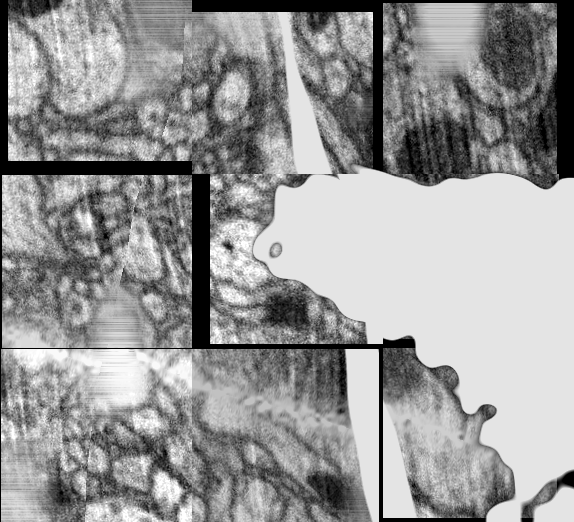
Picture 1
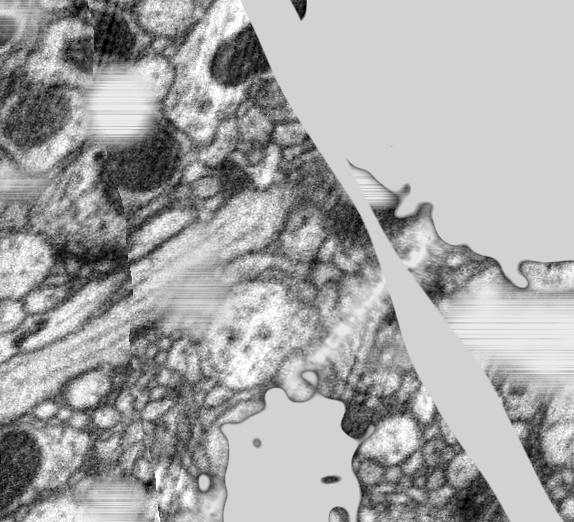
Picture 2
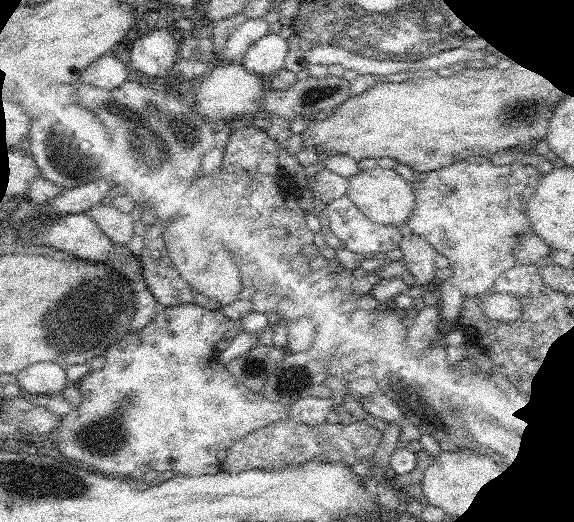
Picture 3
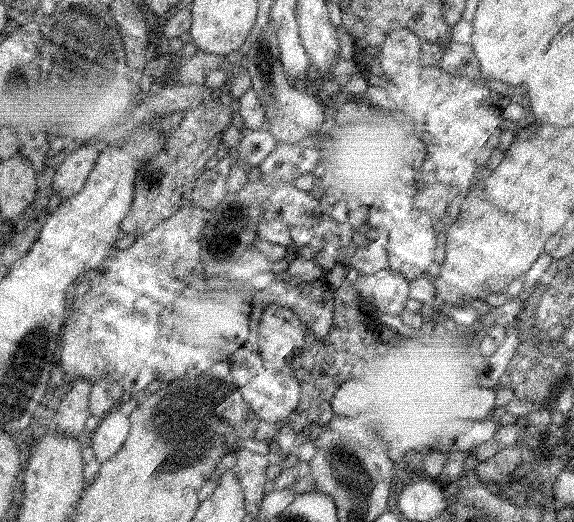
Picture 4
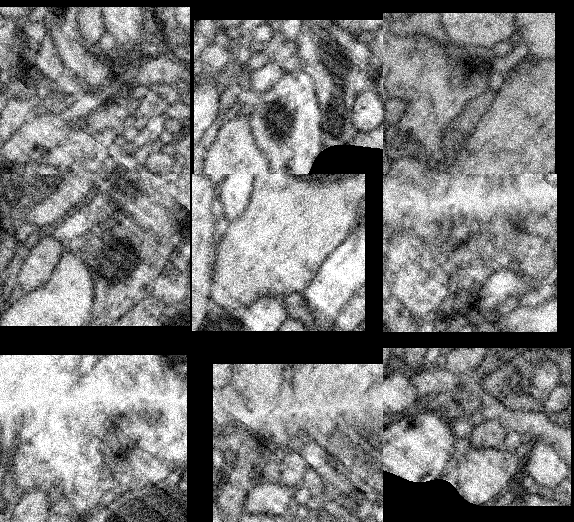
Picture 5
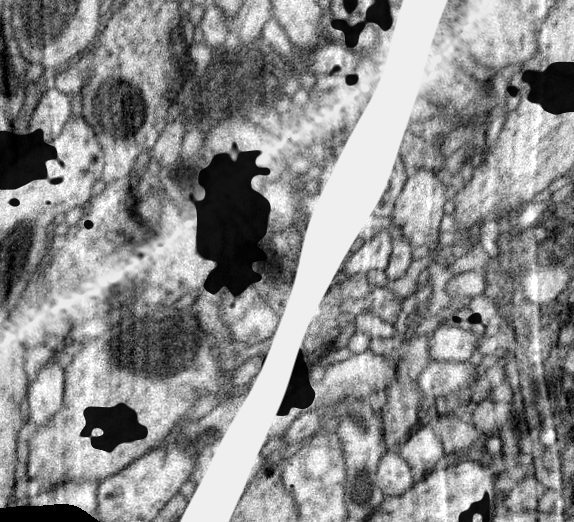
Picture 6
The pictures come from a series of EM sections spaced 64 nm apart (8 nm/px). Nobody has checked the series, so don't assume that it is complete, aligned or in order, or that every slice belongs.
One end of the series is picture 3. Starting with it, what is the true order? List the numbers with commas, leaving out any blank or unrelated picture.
3, 4, 5, 6, 1, 2

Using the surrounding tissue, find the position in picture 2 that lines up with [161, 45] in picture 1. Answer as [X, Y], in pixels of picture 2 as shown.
[35, 476]

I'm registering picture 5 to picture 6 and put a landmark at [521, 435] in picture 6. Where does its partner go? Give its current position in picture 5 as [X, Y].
[491, 379]

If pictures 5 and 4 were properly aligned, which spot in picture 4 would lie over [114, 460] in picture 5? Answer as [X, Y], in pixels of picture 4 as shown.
[170, 341]

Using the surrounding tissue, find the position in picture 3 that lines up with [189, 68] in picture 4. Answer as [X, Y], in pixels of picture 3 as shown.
[399, 487]

